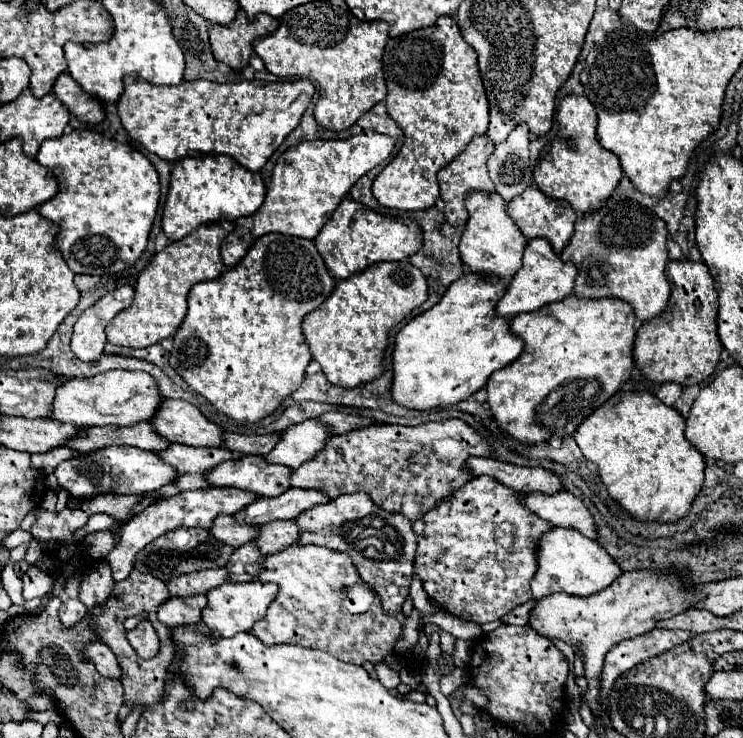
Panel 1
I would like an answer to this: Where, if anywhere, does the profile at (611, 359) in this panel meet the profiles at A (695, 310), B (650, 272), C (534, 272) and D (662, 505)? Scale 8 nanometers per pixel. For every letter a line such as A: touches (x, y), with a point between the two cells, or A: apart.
A: touches (633, 346)
B: touches (612, 297)
C: touches (542, 306)
D: touches (593, 411)

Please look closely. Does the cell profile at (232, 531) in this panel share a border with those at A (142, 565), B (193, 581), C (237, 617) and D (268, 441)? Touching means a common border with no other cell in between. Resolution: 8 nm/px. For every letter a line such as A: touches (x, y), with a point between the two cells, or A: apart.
A: touches (221, 541)
B: apart
C: apart
D: apart

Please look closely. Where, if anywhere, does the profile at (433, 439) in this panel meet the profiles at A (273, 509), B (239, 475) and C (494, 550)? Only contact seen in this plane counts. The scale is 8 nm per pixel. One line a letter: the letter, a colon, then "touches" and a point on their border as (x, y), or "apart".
A: touches (313, 488)
B: touches (290, 478)
C: touches (443, 499)

